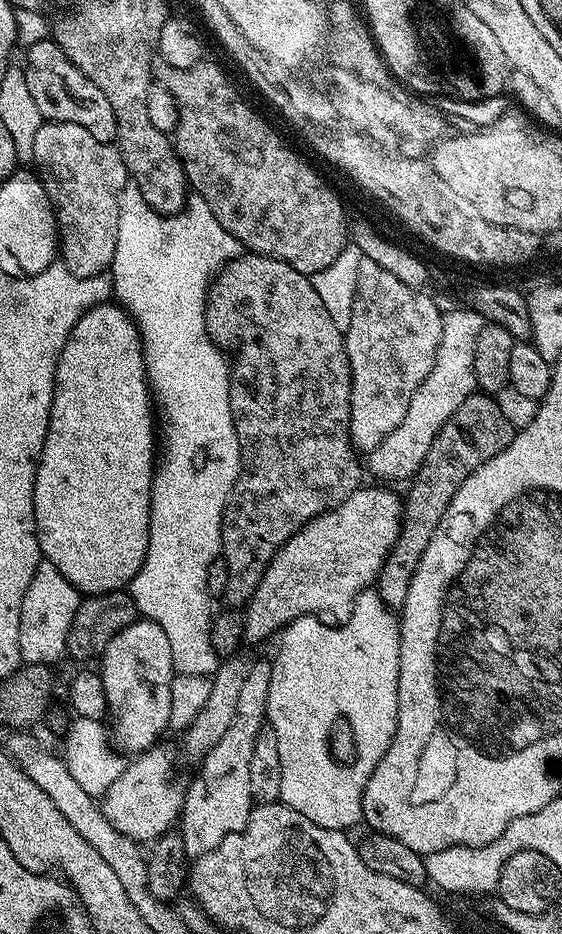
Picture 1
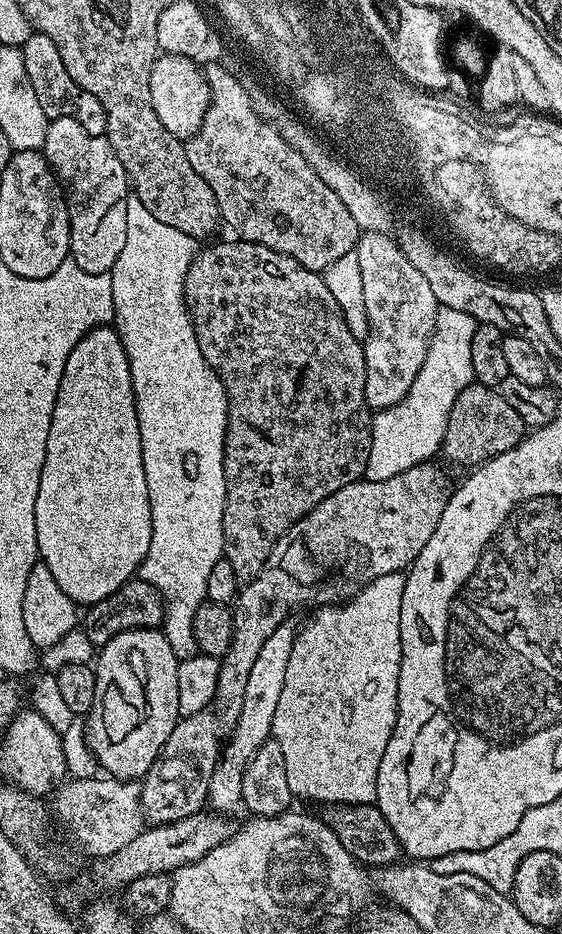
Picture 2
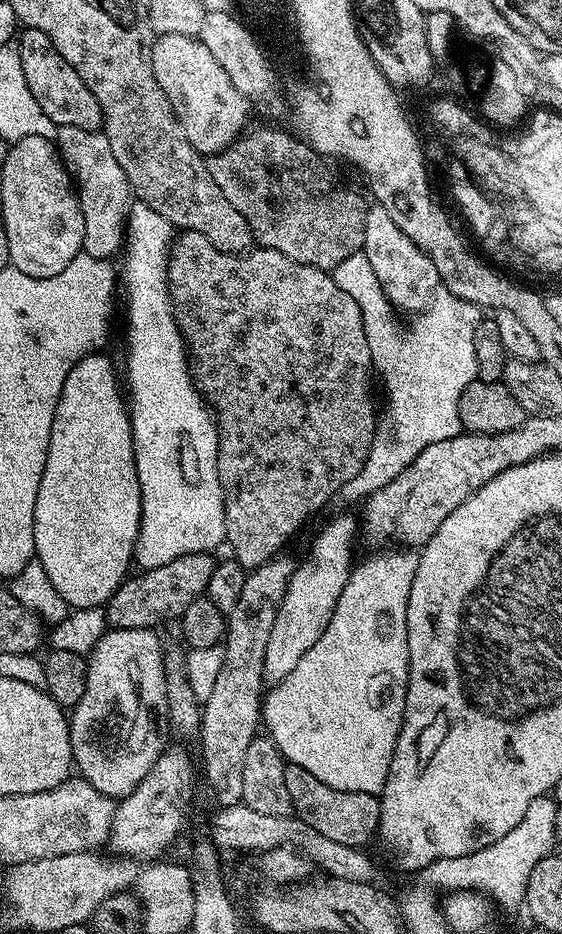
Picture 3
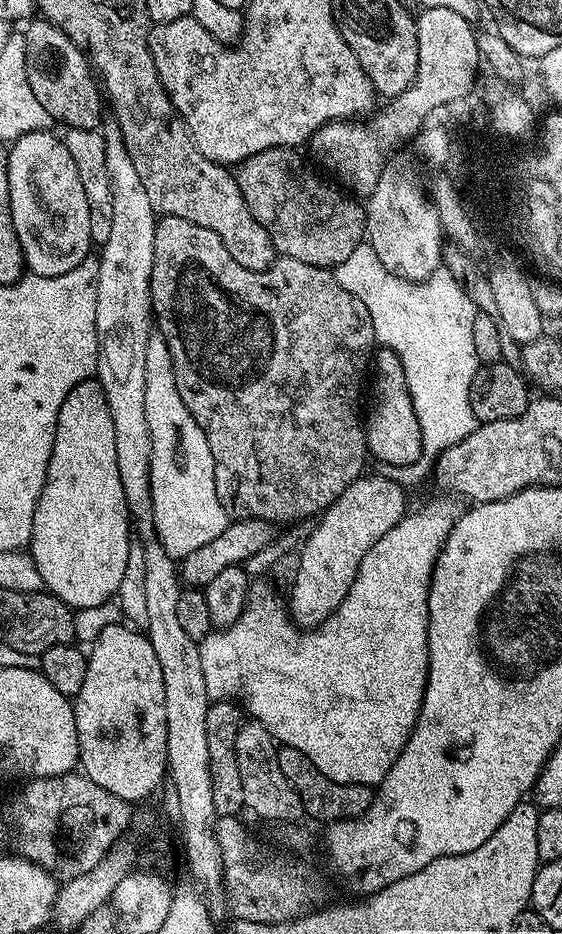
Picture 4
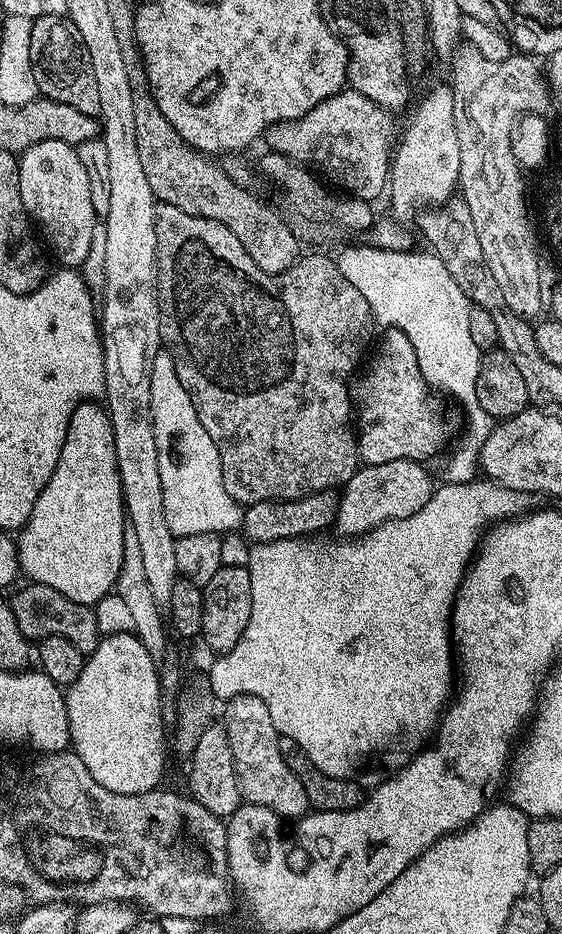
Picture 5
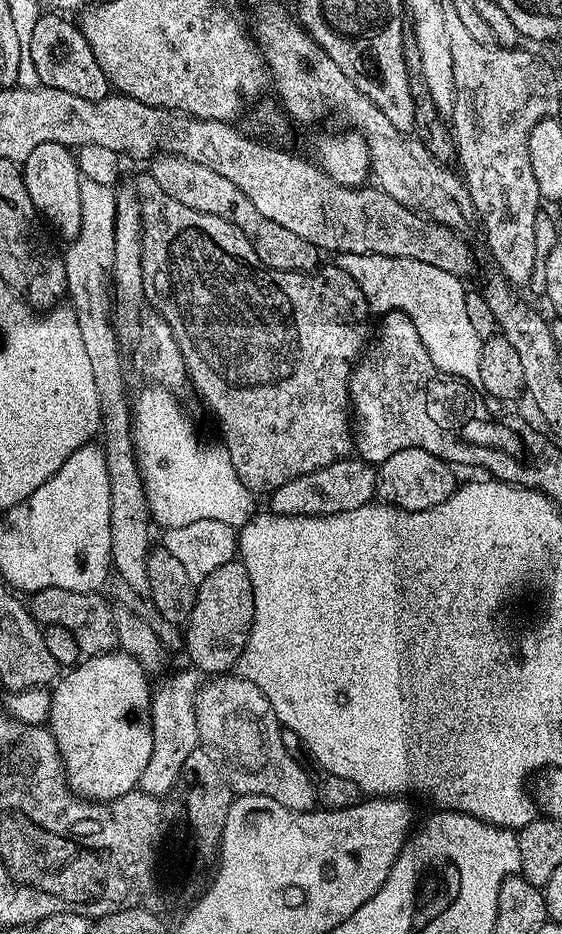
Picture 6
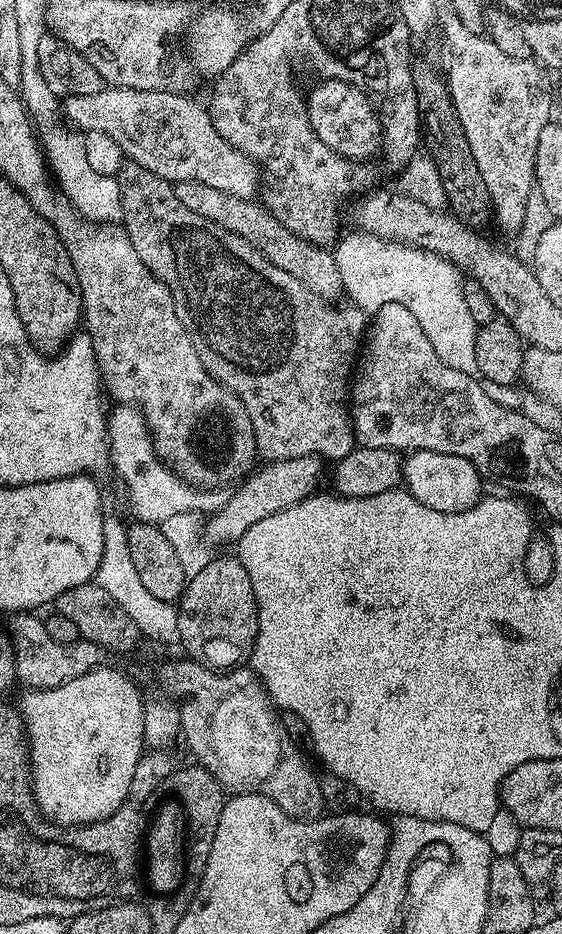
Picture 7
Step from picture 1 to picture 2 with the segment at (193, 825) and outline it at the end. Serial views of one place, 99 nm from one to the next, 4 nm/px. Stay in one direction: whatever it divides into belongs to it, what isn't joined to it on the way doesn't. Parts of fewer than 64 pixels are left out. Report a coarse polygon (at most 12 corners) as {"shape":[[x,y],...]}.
{"shape":[[298,629],[266,638],[246,674],[242,714],[210,778],[216,814],[242,804],[254,754],[271,737]]}

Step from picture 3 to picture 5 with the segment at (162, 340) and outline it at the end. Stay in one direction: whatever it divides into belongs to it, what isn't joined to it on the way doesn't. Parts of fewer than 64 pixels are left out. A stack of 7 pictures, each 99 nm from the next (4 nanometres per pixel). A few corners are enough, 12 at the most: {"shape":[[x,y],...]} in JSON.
{"shape":[[174,358],[150,370],[166,526],[239,529],[244,508]]}

